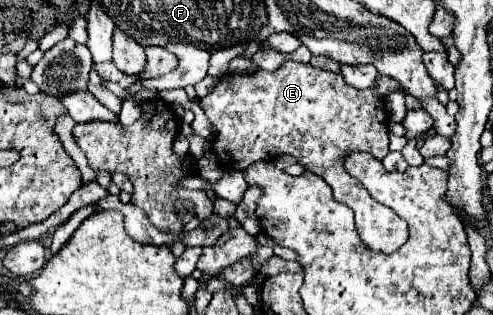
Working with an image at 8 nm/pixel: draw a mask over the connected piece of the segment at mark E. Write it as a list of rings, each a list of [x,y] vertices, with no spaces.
[[[287,59],[277,71],[257,71],[257,73],[227,73],[219,79],[215,89],[201,99],[201,109],[207,119],[215,127],[217,135],[213,137],[213,153],[221,161],[225,169],[245,171],[249,165],[257,161],[271,161],[277,155],[293,155],[299,163],[303,163],[309,171],[323,177],[333,187],[333,197],[339,203],[349,205],[355,211],[355,225],[361,241],[379,253],[397,251],[407,239],[407,223],[393,213],[383,203],[375,201],[361,181],[353,179],[345,173],[343,161],[351,153],[369,153],[375,159],[383,159],[389,153],[389,129],[387,129],[387,113],[385,113],[385,95],[391,89],[401,87],[395,79],[379,77],[377,89],[359,91],[345,83],[339,73],[317,69],[309,63],[295,63]]]

